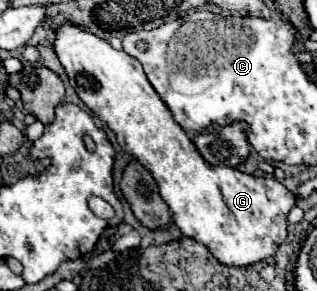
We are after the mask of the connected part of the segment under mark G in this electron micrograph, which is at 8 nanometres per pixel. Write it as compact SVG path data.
M67 21L55 29L53 49L79 99L117 135L119 145L127 153L135 155L151 171L159 185L161 197L171 209L171 219L183 237L205 245L221 265L229 267L251 267L277 251L277 247L287 239L287 215L295 205L293 193L287 191L281 181L275 177L253 177L233 167L213 167L205 163L193 147L191 139L173 121L169 109L153 91L141 63L125 51L113 49L101 37Z

